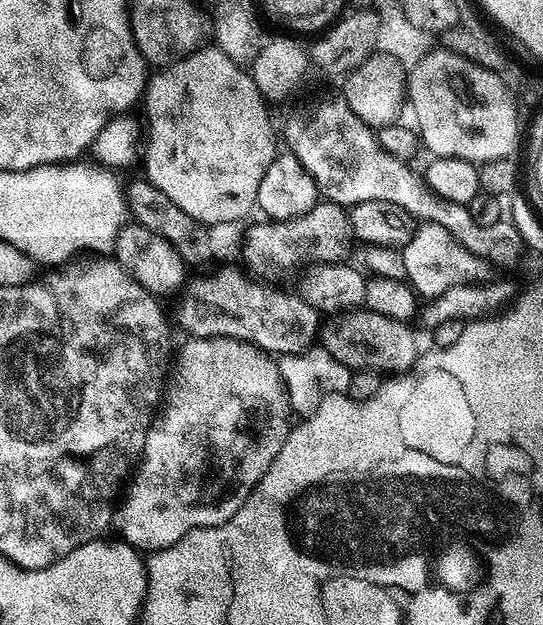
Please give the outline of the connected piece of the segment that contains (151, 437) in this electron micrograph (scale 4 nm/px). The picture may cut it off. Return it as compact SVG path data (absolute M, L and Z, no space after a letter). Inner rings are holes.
M191 337L186 341L188 343L180 351L178 348L177 354L174 356L173 370L170 372L169 382L165 387L165 398L162 400L155 418L151 420L151 428L145 437L143 454L134 468L133 478L126 484L125 494L122 496L123 504L121 504L121 499L113 511L114 534L140 553L165 549L169 545L181 541L181 537L185 533L198 527L216 527L222 523L228 523L233 517L233 513L237 513L237 509L241 509L241 505L250 497L252 487L261 481L261 477L269 469L269 465L273 465L273 457L277 457L277 453L281 453L281 445L285 445L285 437L291 432L293 426L292 410L288 403L286 386L283 384L276 360L268 352L262 351L260 347L255 347L252 343L243 343L240 339L197 339Z

